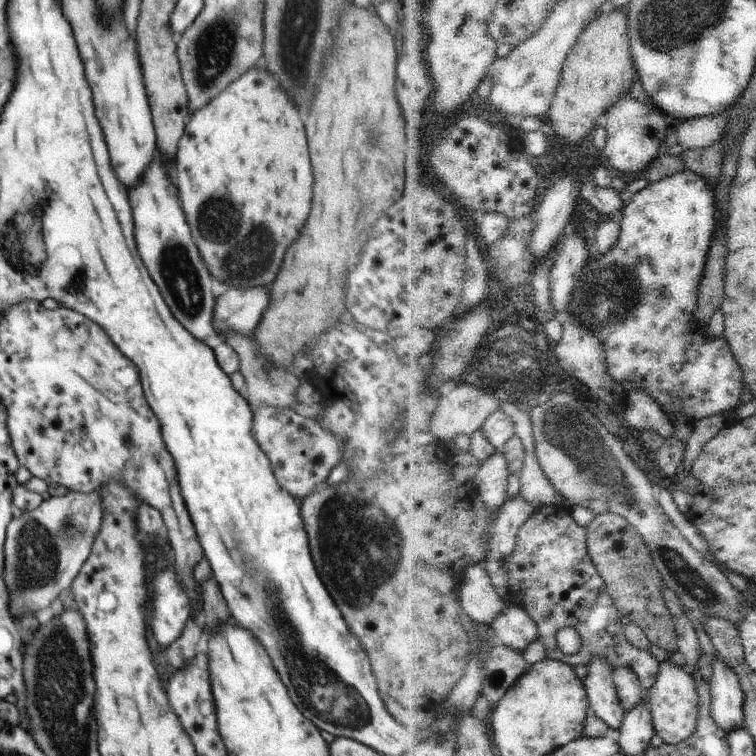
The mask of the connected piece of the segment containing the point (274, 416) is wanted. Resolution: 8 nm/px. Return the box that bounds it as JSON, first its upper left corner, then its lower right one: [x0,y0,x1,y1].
[253,407,345,503]

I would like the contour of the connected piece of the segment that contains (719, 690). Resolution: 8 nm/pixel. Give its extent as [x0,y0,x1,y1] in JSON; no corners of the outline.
[711,654,747,733]

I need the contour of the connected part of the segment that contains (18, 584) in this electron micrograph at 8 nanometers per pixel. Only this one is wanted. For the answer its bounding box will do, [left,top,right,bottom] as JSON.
[4,491,102,619]

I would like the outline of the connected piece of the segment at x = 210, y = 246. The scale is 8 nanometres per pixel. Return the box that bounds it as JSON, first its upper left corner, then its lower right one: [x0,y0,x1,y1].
[173,68,314,289]

